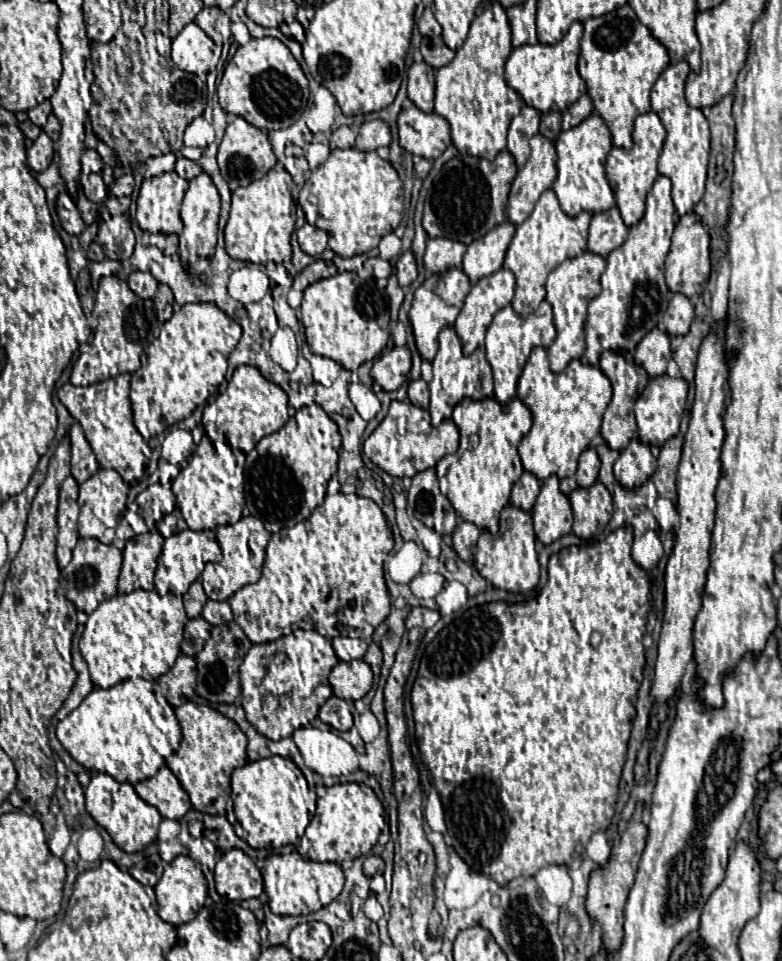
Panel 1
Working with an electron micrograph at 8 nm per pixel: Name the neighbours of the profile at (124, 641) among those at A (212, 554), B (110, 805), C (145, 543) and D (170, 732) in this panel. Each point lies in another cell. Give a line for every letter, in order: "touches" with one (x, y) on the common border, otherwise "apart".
A: touches (166, 594)
B: apart
C: touches (135, 590)
D: touches (125, 680)

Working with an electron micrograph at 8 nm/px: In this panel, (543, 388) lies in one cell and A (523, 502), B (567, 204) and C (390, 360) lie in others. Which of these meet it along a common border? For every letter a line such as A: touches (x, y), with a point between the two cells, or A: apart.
A: touches (532, 474)
B: apart
C: apart

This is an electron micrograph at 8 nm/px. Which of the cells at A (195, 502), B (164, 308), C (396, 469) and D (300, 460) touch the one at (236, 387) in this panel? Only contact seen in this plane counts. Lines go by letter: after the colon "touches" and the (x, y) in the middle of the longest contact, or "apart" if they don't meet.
A: touches (226, 440)
B: apart
C: apart
D: touches (269, 434)

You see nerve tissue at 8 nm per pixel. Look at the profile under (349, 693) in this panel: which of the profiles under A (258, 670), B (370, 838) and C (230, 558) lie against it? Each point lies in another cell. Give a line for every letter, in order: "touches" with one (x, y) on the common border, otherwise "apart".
A: touches (328, 677)
B: apart
C: apart

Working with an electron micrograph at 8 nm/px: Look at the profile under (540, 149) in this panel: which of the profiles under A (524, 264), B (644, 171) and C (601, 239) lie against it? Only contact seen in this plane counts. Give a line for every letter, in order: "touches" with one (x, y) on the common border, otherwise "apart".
A: touches (534, 207)
B: apart
C: apart

